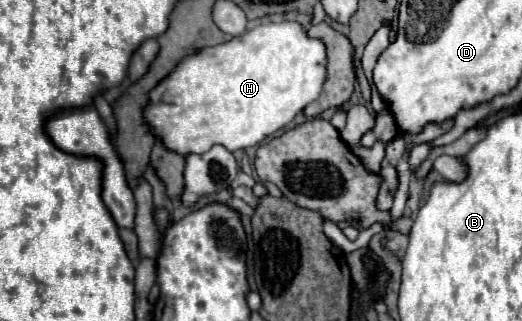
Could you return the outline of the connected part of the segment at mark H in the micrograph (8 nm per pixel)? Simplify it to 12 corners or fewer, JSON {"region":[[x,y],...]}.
{"region":[[268,22],[180,60],[144,122],[180,156],[260,144],[326,50]]}

